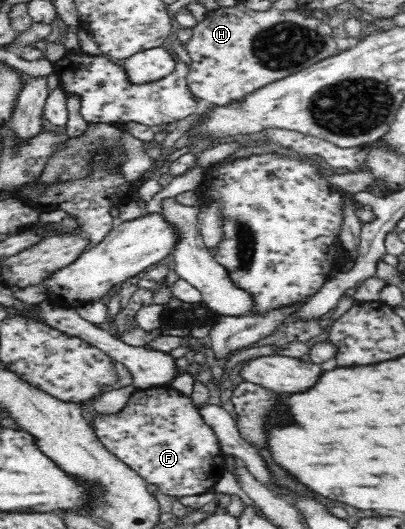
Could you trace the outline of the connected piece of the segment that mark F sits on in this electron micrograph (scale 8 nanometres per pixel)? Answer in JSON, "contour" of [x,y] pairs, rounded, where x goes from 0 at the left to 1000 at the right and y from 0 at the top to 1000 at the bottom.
{"contour":[[[383,732],[348,739],[336,735],[319,766],[294,784],[230,784],[227,807],[244,834],[306,877],[331,887],[373,924],[437,941],[496,936],[536,917],[556,894],[556,856],[546,853],[538,826],[501,792],[491,773],[462,750],[425,732]]]}

